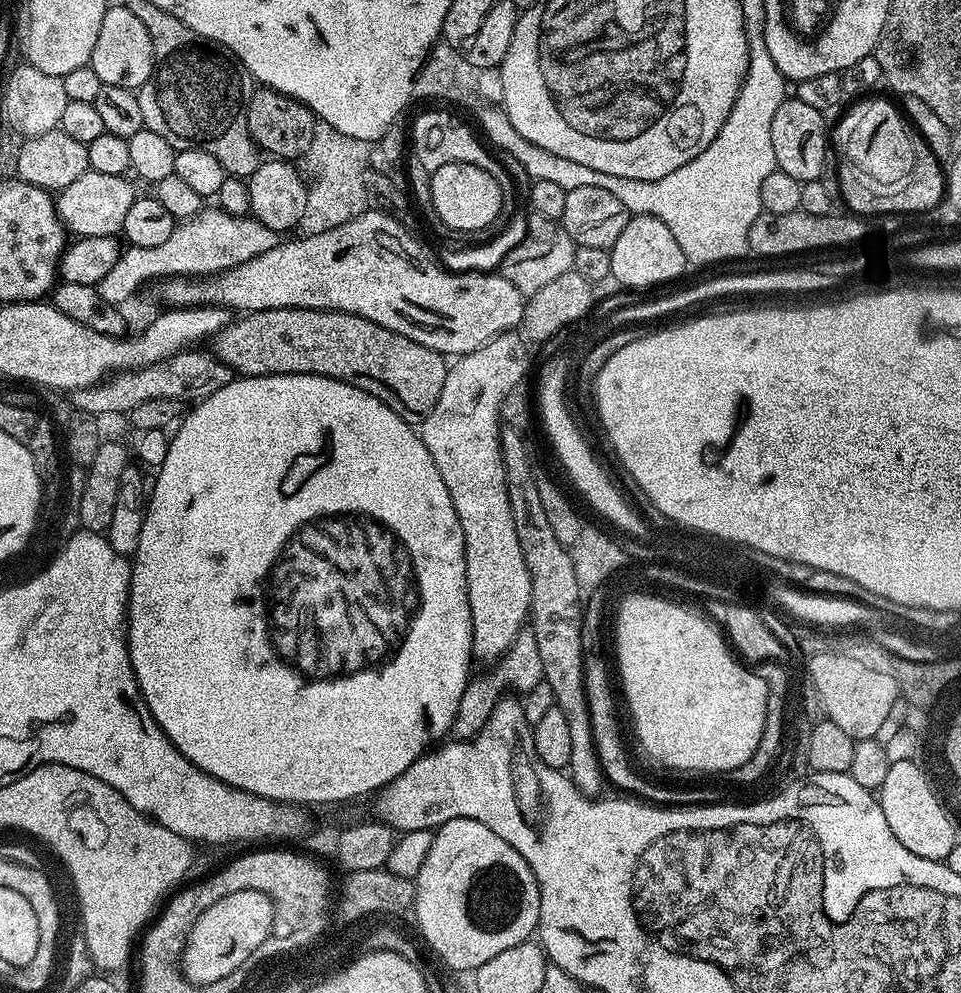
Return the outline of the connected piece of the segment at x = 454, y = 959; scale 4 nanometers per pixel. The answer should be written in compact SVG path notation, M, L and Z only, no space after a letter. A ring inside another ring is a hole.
M463 816L462 818L454 818L435 829L430 842L430 854L426 854L426 862L422 862L422 870L418 870L414 883L416 924L420 927L425 942L450 967L457 968L460 972L466 971L467 968L468 971L475 970L478 966L482 966L482 962L490 962L490 958L494 958L494 954L502 954L502 950L510 950L510 946L518 946L537 931L540 922L540 887L526 862L526 858L522 858L522 854L518 854L518 850L514 850L514 846L510 846L510 842L502 842L502 838L498 838L498 834L494 834L494 830L490 830L490 826L482 826L482 822L474 822Z

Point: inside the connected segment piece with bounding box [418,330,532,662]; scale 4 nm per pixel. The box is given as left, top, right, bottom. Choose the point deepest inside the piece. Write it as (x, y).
(462, 433)

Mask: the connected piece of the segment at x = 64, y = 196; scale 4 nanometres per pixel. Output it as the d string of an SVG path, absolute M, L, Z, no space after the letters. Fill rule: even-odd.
M89 170L82 174L82 178L70 182L70 186L63 188L55 197L56 209L65 229L76 238L123 233L126 214L138 195L128 179L127 175L98 174Z

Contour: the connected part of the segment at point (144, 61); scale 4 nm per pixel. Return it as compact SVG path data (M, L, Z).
M123 2L113 3L102 18L102 30L98 30L98 42L94 42L94 54L90 67L104 84L122 86L139 90L149 83L156 67L156 55L150 42L150 34L146 34L146 26L131 10L126 10Z

